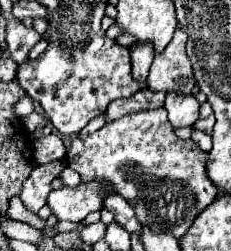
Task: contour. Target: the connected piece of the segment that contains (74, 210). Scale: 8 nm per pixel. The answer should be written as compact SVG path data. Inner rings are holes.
M89 182L79 188L59 188L51 190L47 198L47 206L57 216L57 220L81 222L87 214L103 208L103 194L113 192L105 182Z

